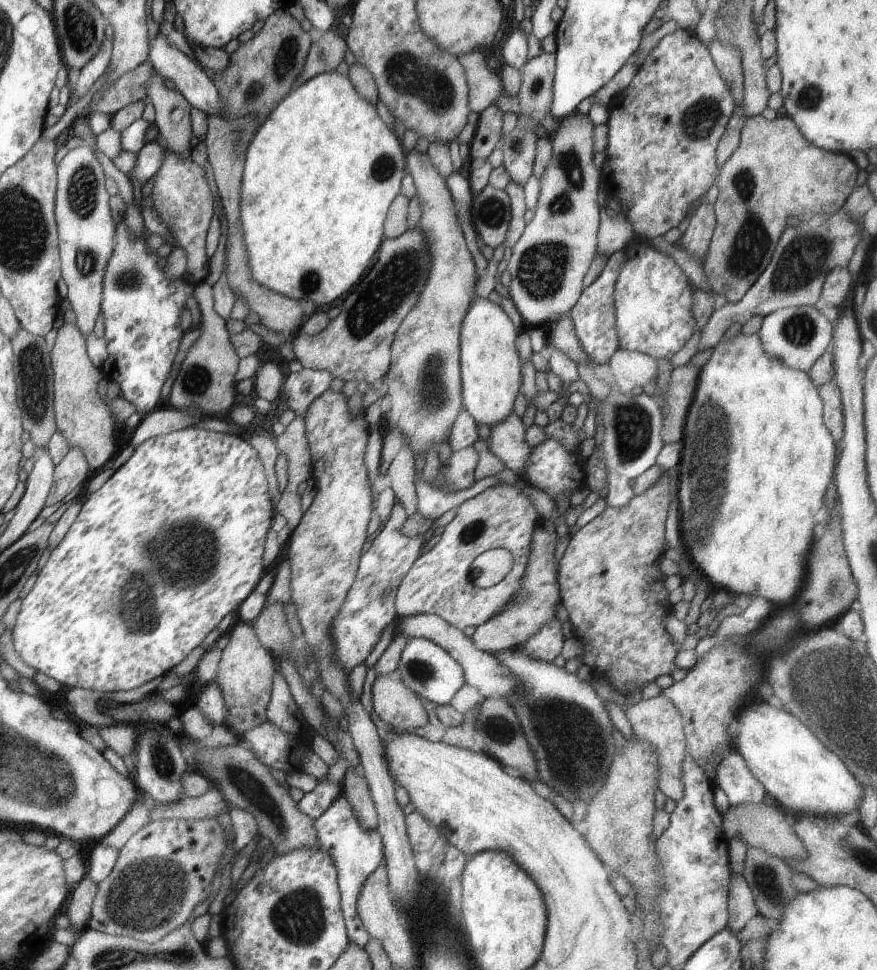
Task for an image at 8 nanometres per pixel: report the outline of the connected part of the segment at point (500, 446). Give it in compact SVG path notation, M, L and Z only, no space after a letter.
M510 414L504 423L493 427L491 432L492 437L488 441L490 451L502 460L506 468L517 472L520 477L524 475L533 447L526 441L527 430L521 418Z

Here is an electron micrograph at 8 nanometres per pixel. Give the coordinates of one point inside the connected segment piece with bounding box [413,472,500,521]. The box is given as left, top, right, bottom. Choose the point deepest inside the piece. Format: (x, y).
(432, 503)

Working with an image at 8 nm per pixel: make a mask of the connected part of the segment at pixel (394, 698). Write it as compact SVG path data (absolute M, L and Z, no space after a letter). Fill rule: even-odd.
M396 670L376 678L372 704L374 714L398 732L421 732L429 722L423 699L406 686Z

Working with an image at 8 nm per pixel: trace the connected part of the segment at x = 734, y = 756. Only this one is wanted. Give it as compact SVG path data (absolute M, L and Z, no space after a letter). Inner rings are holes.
M737 751L726 755L720 762L713 785L726 792L729 807L761 804L767 793Z

